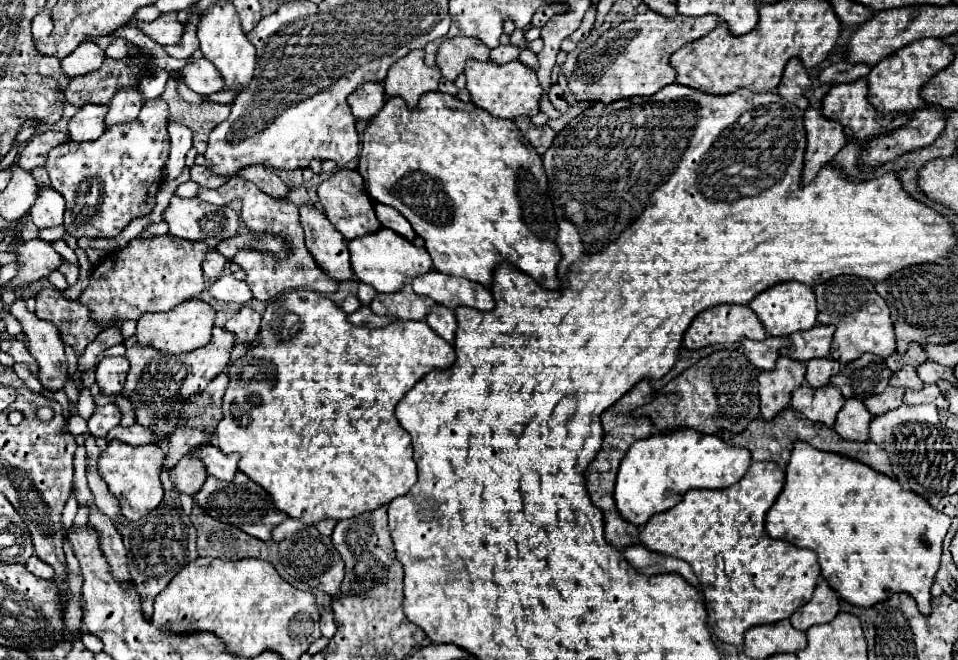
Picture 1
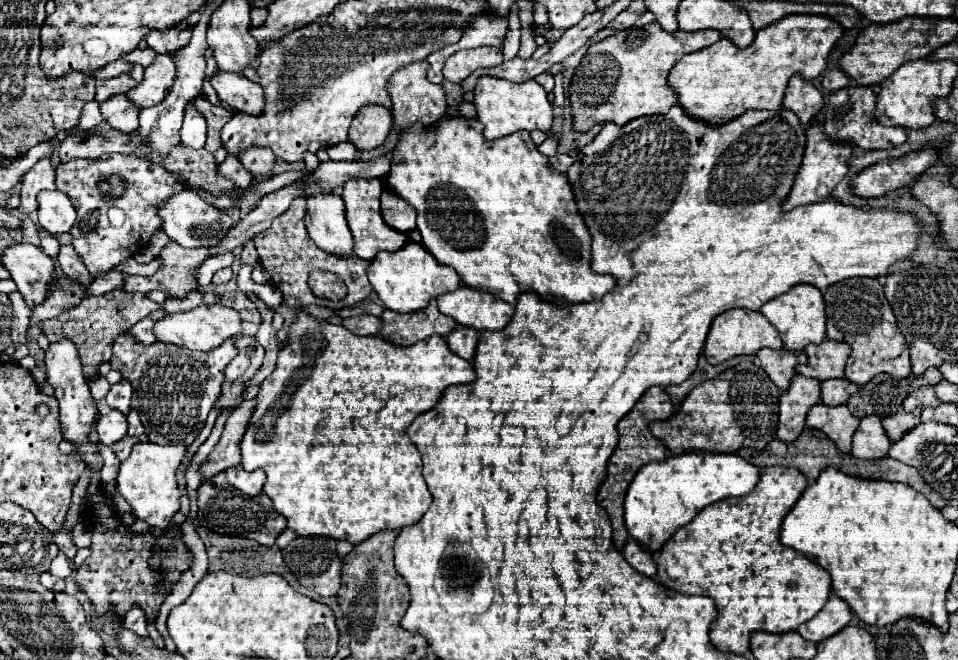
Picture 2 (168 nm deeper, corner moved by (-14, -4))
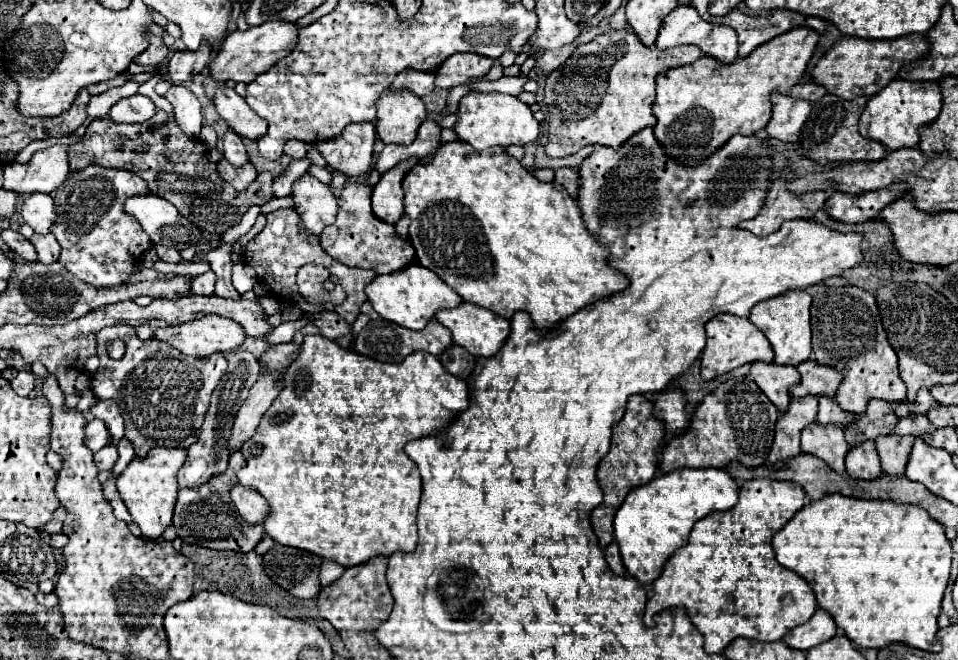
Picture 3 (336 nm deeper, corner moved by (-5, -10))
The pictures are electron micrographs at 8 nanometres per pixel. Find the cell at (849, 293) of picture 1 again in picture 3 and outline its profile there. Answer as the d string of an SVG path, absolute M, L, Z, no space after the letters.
M821 287L811 305L811 331L811 359L843 373L843 383L835 395L843 411L863 415L869 399L883 399L887 403L905 401L907 393L897 371L897 355L887 341L873 293L859 287Z

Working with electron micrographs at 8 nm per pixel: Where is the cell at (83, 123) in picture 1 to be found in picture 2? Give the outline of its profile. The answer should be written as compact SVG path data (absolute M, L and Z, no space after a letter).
M126 95L110 97L110 101L100 103L100 113L104 121L120 133L132 133L138 129L138 109L126 99Z

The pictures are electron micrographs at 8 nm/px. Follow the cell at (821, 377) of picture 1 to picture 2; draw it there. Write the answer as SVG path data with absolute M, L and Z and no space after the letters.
M844 377L822 381L822 403L826 405L840 405L846 403L850 395L856 395L858 387L850 385Z

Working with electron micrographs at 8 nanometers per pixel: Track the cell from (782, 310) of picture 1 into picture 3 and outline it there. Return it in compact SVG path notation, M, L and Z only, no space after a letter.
M795 289L795 291L787 291L779 297L771 297L767 301L761 301L751 309L749 319L769 339L769 343L775 351L775 359L773 359L775 365L797 367L799 363L809 359L809 355L811 355L811 315L809 315L809 307L811 307L811 295L803 289Z

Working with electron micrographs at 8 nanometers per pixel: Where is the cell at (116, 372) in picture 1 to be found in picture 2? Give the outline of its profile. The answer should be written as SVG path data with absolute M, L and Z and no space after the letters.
M122 379L120 383L112 385L110 393L106 395L106 403L112 407L112 409L118 409L122 411L124 415L130 413L130 399L132 399L132 385L130 381Z

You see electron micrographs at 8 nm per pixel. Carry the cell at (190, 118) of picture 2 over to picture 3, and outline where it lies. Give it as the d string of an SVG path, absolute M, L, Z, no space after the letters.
M173 85L165 99L175 107L175 121L187 135L197 135L201 131L201 103L183 85Z

